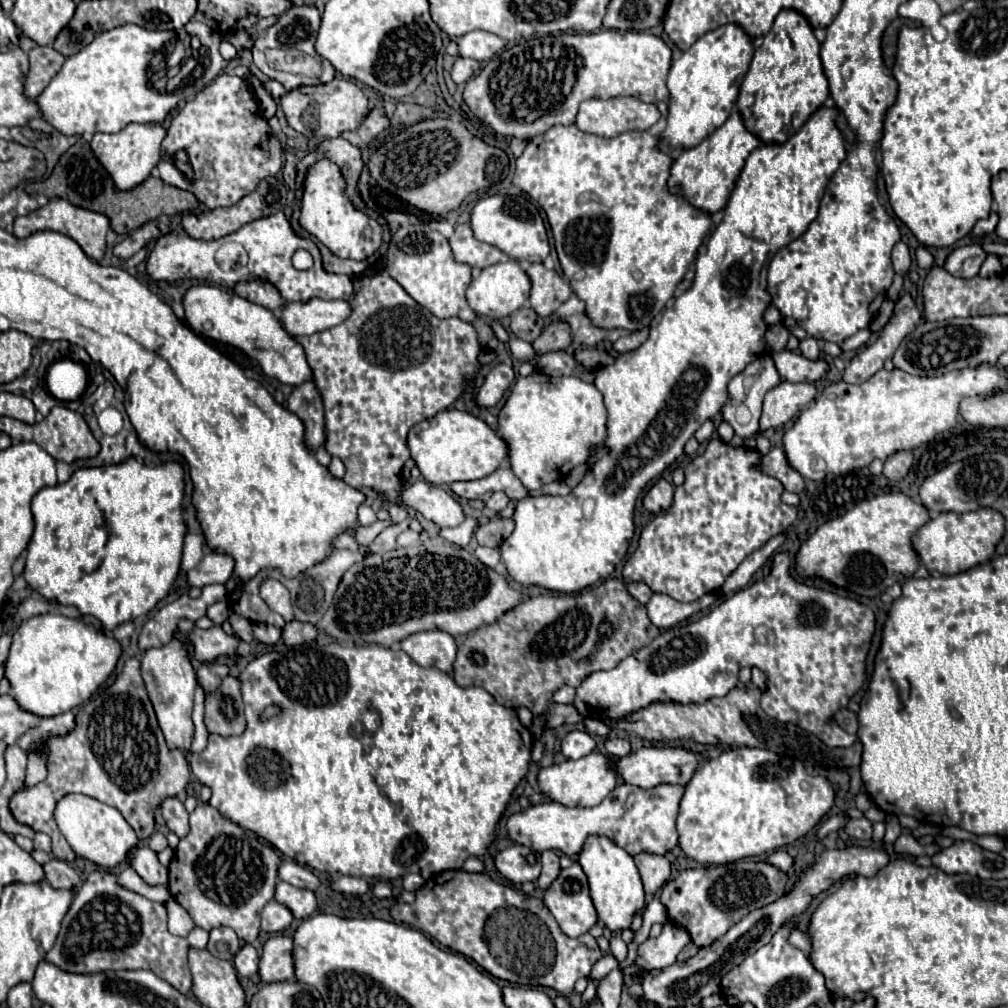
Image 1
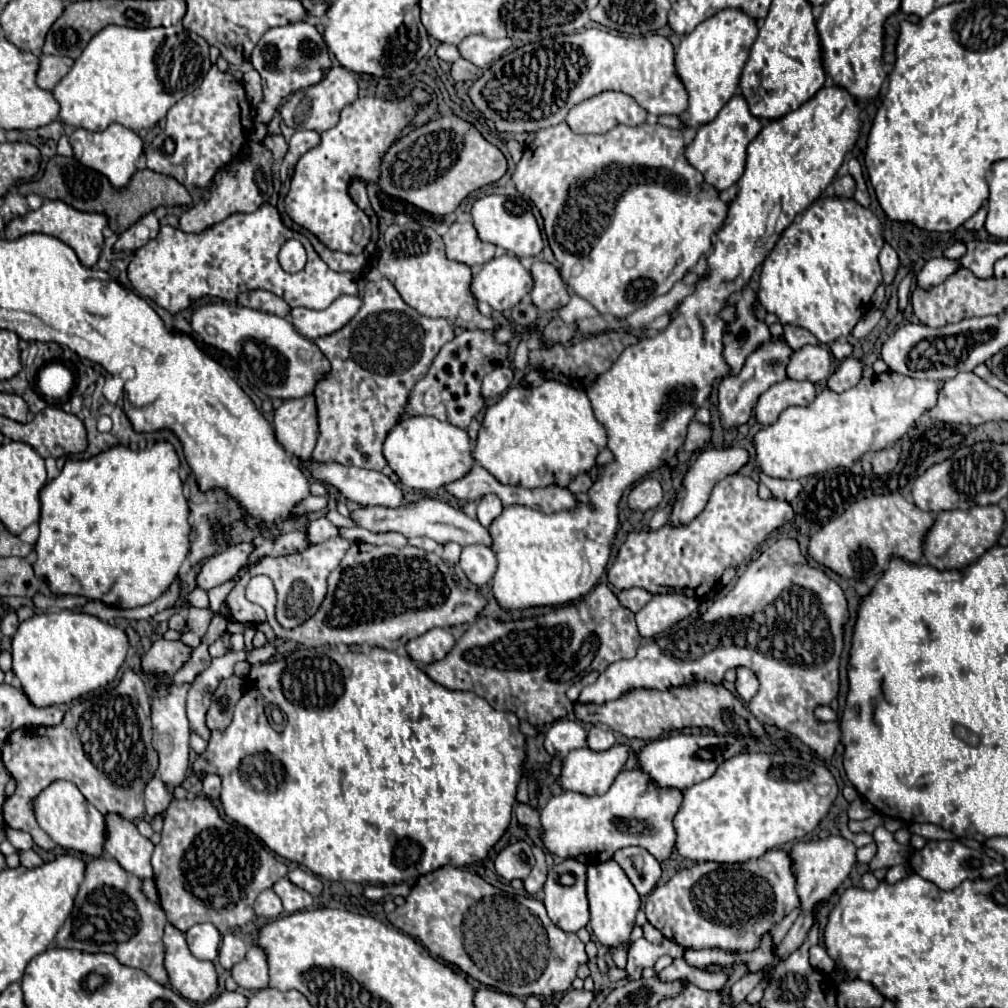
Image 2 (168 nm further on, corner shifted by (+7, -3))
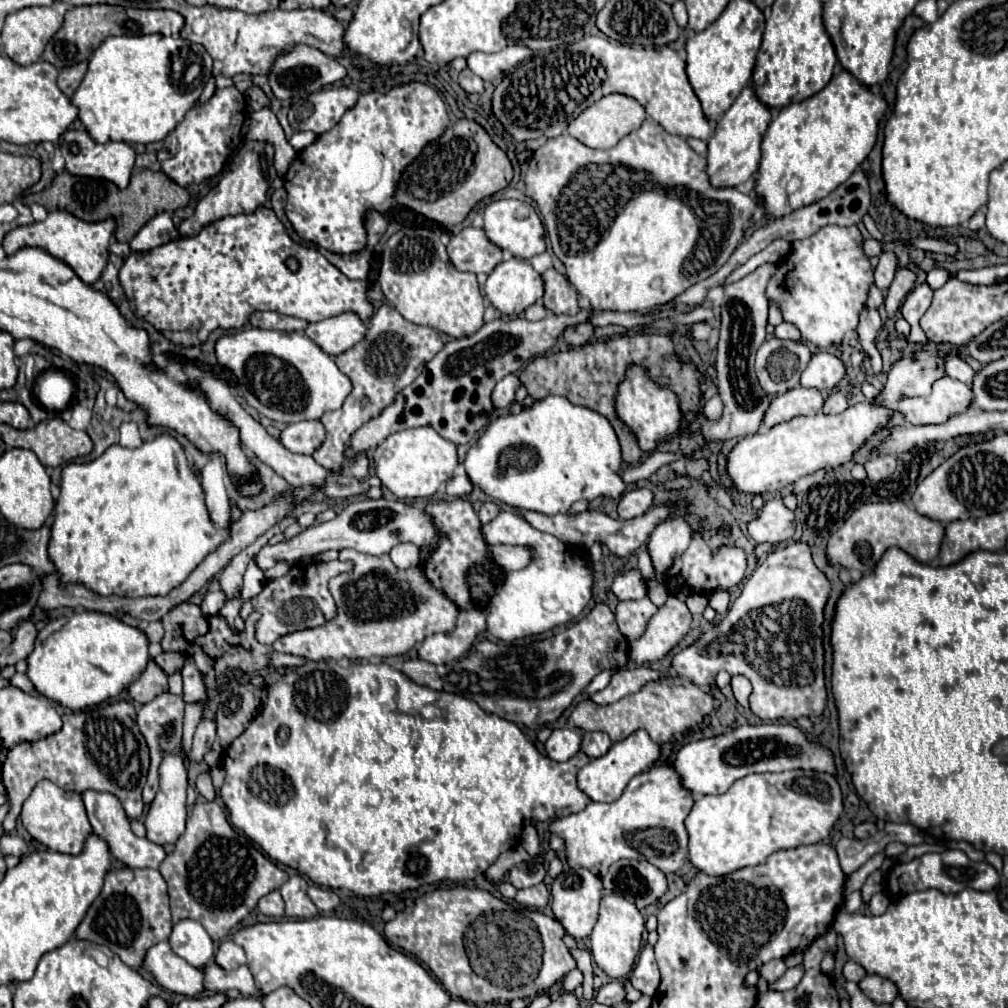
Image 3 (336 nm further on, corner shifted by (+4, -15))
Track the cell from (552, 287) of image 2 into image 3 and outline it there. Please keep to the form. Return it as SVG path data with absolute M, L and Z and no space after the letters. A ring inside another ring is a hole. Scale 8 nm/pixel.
M550 268L542 274L542 280L544 280L544 298L542 298L544 308L548 308L552 314L568 314L568 316L574 316L580 310L578 292L572 288L566 276Z

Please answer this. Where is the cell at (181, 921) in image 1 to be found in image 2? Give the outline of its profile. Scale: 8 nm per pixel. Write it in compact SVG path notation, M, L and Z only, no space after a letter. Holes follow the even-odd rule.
M165 926L165 970L171 988L175 988L189 1002L203 1004L217 992L217 972L213 962L197 960L185 942L185 936L173 928Z

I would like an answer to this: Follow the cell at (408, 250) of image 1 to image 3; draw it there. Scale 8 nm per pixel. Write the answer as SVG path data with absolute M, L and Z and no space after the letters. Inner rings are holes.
M402 228L388 238L378 282L386 300L412 324L436 328L452 338L472 336L484 324L484 298L476 274L458 272L438 234L428 228Z

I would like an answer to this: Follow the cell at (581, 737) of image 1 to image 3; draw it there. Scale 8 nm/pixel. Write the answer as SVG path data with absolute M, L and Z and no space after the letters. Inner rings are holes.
M558 728L546 740L544 748L546 748L548 758L552 758L556 762L566 762L580 752L580 744L582 744L582 736L576 730Z

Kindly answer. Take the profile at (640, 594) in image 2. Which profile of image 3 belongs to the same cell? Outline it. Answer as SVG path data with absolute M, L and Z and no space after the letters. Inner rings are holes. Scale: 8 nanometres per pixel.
M640 598L640 600L626 600L626 602L618 602L616 606L616 622L620 632L628 638L628 640L636 640L644 634L646 630L646 622L656 614L656 606L652 604L652 600Z

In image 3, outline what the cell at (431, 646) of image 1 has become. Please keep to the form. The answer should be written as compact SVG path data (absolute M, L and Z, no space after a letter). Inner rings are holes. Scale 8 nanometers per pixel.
M470 608L460 610L458 624L454 632L448 634L432 634L418 646L418 658L430 664L444 664L448 660L460 658L476 636L486 630L486 612L484 608Z

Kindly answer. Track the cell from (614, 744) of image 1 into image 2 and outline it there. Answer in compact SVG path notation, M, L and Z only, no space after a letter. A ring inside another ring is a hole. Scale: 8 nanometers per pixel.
M595 724L591 726L591 730L587 732L587 746L595 752L601 752L601 750L609 750L613 744L615 744L615 736L609 732L609 730L603 730L605 726L601 724Z

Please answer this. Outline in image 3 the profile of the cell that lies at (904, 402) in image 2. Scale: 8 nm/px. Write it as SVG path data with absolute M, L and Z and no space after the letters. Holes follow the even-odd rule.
M858 402L840 414L818 412L814 416L796 416L788 422L776 424L764 434L740 440L728 456L728 474L736 488L744 494L778 492L816 470L834 470L840 464L850 462L872 434L890 426L890 418L892 410L874 402Z

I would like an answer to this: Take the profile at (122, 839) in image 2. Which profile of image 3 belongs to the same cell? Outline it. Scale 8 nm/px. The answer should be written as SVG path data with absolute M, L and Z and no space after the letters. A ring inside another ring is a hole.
M84 792L82 794L82 800L84 800L84 806L86 806L86 812L88 812L88 818L90 818L90 824L94 828L94 834L100 836L108 848L110 848L110 854L122 862L124 866L136 870L136 868L158 868L160 862L164 860L164 850L162 846L158 844L152 844L150 840L146 838L138 838L132 830L130 830L130 820L126 818L124 814L124 808L122 804L116 800L116 796L108 794L108 792Z

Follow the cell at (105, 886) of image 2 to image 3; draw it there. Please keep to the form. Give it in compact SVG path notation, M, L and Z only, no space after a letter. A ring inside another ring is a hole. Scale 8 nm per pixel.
M110 870L104 878L104 888L98 898L88 908L84 920L76 928L78 940L88 940L92 944L108 946L124 964L134 970L144 968L146 952L166 940L172 932L168 894L164 878L158 870Z

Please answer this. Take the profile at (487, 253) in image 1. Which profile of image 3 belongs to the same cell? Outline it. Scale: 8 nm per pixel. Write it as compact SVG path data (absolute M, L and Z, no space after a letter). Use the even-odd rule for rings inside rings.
M464 228L460 234L452 236L446 248L452 264L462 272L490 274L502 262L502 250L486 238L482 228Z

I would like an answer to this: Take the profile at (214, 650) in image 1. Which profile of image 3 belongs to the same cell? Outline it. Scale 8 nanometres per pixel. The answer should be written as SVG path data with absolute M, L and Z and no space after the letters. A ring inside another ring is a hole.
M150 660L140 678L130 684L130 696L132 700L146 704L162 692L168 692L168 674L154 660Z

